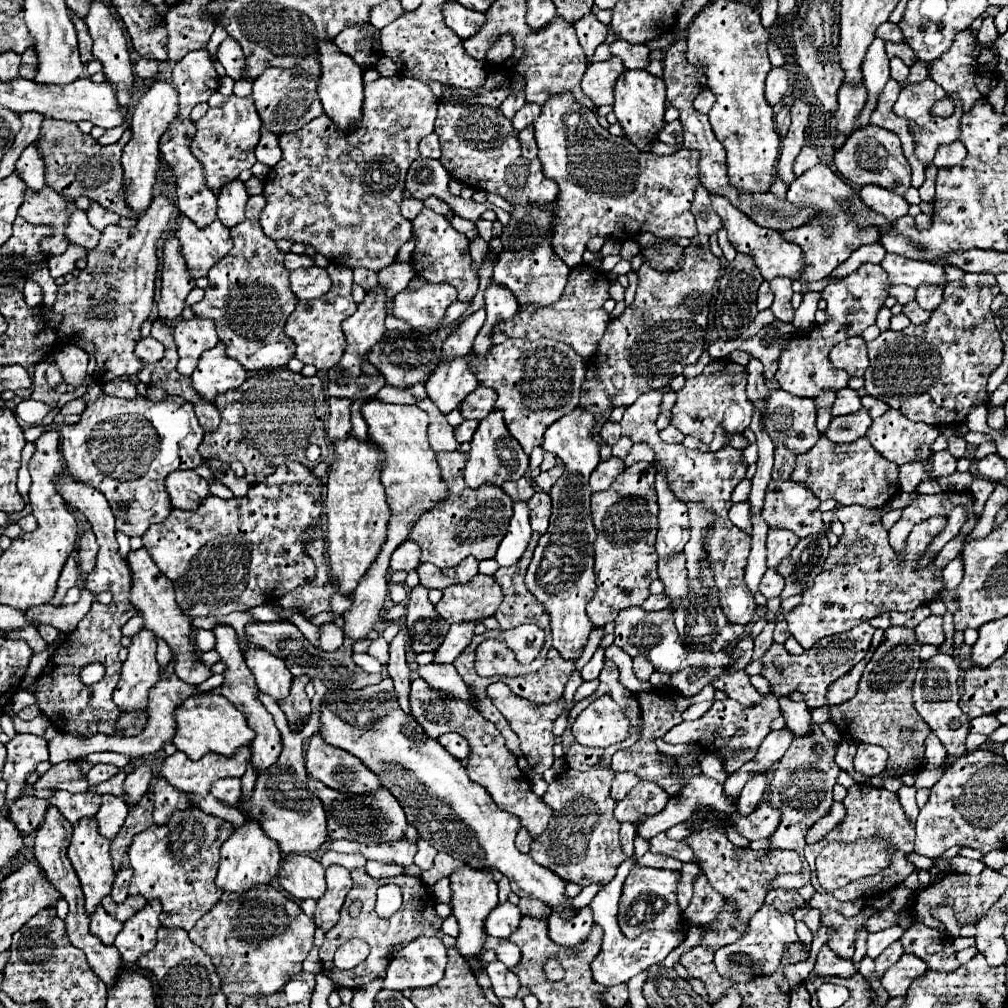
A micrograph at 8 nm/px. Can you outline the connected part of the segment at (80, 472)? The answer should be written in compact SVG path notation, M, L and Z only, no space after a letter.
M101 395L87 405L77 425L61 427L61 453L71 477L99 489L113 511L121 505L127 507L125 523L117 523L117 531L135 537L143 535L149 525L167 519L171 513L165 489L167 475L205 463L197 451L205 431L191 409L191 403L179 396L151 401L145 397L119 399Z

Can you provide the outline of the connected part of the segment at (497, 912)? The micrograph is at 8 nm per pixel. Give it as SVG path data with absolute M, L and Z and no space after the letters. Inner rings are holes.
M509 901L499 903L491 911L491 915L487 917L485 931L487 931L487 935L507 939L519 927L519 921L521 921L521 911L519 911L517 905L511 905Z

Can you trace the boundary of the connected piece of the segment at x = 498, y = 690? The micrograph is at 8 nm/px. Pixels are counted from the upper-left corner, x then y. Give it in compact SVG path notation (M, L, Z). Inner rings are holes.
M503 683L489 685L487 695L493 701L493 705L501 711L501 715L507 719L509 727L513 729L513 733L519 737L523 755L529 761L529 765L533 767L533 771L545 773L553 765L553 751L551 751L551 747L555 743L555 735L551 733L551 729L553 729L555 719L561 715L563 707L565 707L565 701L559 699L559 703L547 703L547 707L535 707L533 703L527 703L527 699L523 699L519 695L513 695L511 689L507 685L503 685Z

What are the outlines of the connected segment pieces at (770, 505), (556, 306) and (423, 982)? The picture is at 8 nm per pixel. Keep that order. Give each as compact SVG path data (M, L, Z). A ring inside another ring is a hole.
M771 481L761 515L769 527L789 529L797 537L825 533L819 499L811 495L811 489L795 481Z
M591 265L573 267L559 303L553 303L551 307L539 307L539 309L519 307L519 311L515 313L515 319L497 323L493 327L493 341L497 341L499 337L507 337L507 339L521 337L531 341L549 337L549 339L571 345L581 357L587 359L597 351L597 343L603 337L609 323L609 315L603 309L603 303L609 299L609 287L611 287L611 281L603 269L595 269Z
M419 937L419 939L411 941L409 945L405 945L393 957L393 961L389 963L389 969L387 969L387 977L383 981L383 989L405 991L405 989L417 989L417 987L431 987L431 985L439 983L439 979L443 977L443 973L445 973L445 959L447 959L445 947L439 949L439 945L433 945L433 943L429 943L425 947L425 955L423 955L423 937Z

